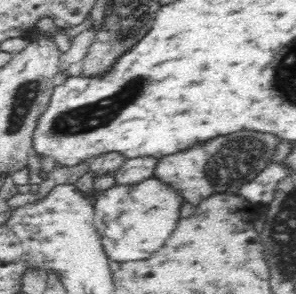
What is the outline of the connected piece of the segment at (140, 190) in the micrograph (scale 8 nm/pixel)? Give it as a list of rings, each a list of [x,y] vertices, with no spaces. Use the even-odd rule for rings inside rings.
[[[156,177],[143,179],[133,185],[114,185],[93,194],[94,214],[101,244],[110,261],[119,263],[145,260],[161,249],[173,229],[177,229],[179,209],[185,200],[171,185]]]

